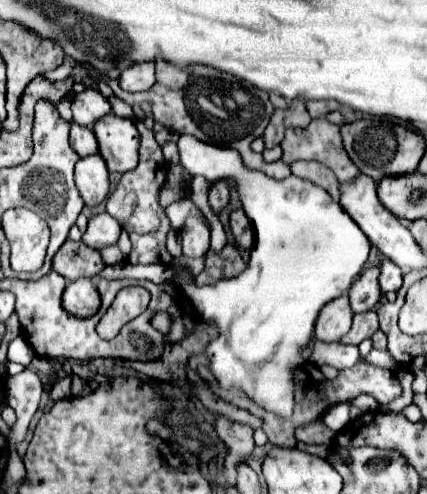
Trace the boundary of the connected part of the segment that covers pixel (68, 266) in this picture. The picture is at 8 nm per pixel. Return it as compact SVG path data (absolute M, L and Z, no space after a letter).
M68 239L52 259L52 269L68 281L80 277L96 277L106 267L100 251L90 249L82 241Z

